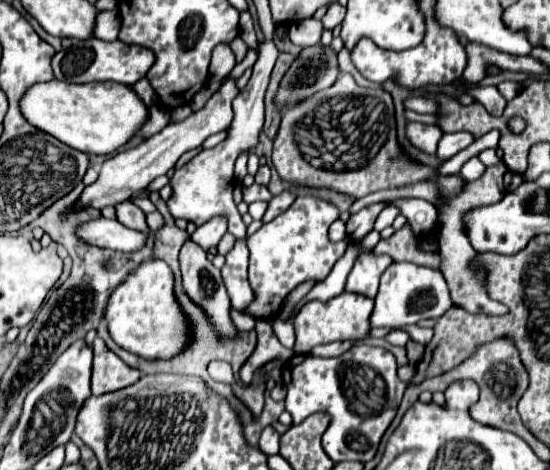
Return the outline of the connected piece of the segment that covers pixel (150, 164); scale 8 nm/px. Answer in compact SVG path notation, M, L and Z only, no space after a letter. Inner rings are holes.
M226 80L222 82L222 86L212 94L212 98L206 102L204 108L200 108L198 112L190 114L186 120L182 122L176 122L176 124L168 124L162 132L146 138L140 146L132 148L132 150L124 150L124 152L118 152L116 156L112 156L110 160L106 160L100 168L100 174L96 178L94 184L86 186L84 192L80 194L80 198L74 202L74 210L78 208L86 208L86 206L92 206L92 208L106 208L106 206L116 206L124 200L130 200L136 192L144 190L154 178L166 174L174 164L176 160L192 150L192 148L198 148L202 146L202 142L216 134L216 132L222 132L226 128L230 128L232 124L232 118L234 118L234 110L232 110L232 100L238 96L238 86L234 80Z

